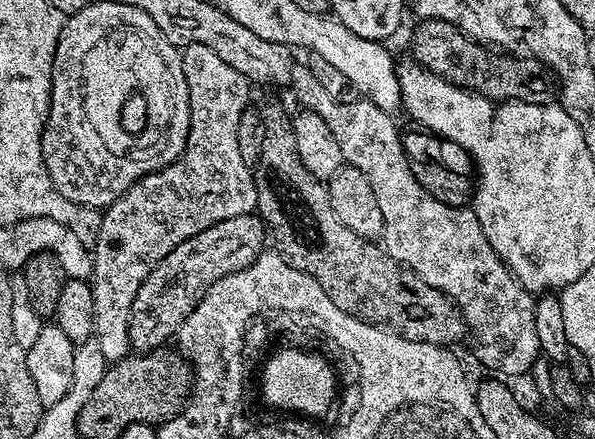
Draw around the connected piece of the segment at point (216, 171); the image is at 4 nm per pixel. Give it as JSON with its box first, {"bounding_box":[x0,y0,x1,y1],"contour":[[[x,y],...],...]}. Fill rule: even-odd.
{"bounding_box":[92,44,258,362],"contour":[[[190,44],[181,49],[184,82],[188,82],[188,102],[190,103],[190,129],[184,150],[167,168],[160,172],[150,172],[135,180],[133,186],[116,202],[102,212],[102,221],[98,237],[92,245],[94,258],[94,333],[100,342],[100,350],[107,362],[123,360],[131,351],[128,338],[128,322],[132,302],[136,298],[136,290],[152,274],[152,270],[180,242],[192,238],[192,234],[200,234],[200,230],[208,230],[216,222],[224,222],[224,218],[236,218],[240,214],[254,212],[258,206],[258,195],[254,185],[256,176],[251,165],[244,162],[240,154],[240,118],[251,103],[251,81],[244,74],[232,70],[216,50],[208,50],[208,46]]]}

